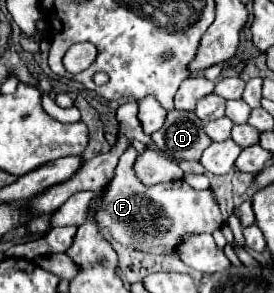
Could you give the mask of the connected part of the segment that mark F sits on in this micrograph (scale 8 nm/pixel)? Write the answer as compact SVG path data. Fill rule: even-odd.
M129 147L117 167L113 179L107 183L103 193L95 191L79 191L73 197L69 197L63 207L59 207L53 213L51 225L53 227L67 227L75 225L81 227L87 219L95 221L99 227L105 227L115 241L129 249L137 249L143 253L155 253L155 255L175 255L177 245L185 241L185 235L199 235L199 233L213 233L221 229L223 215L219 211L219 205L213 199L213 193L207 191L195 191L185 181L169 181L169 183L157 183L157 185L145 185L135 175L135 159L137 153L133 147ZM99 195L101 203L95 213L91 213L91 201Z

